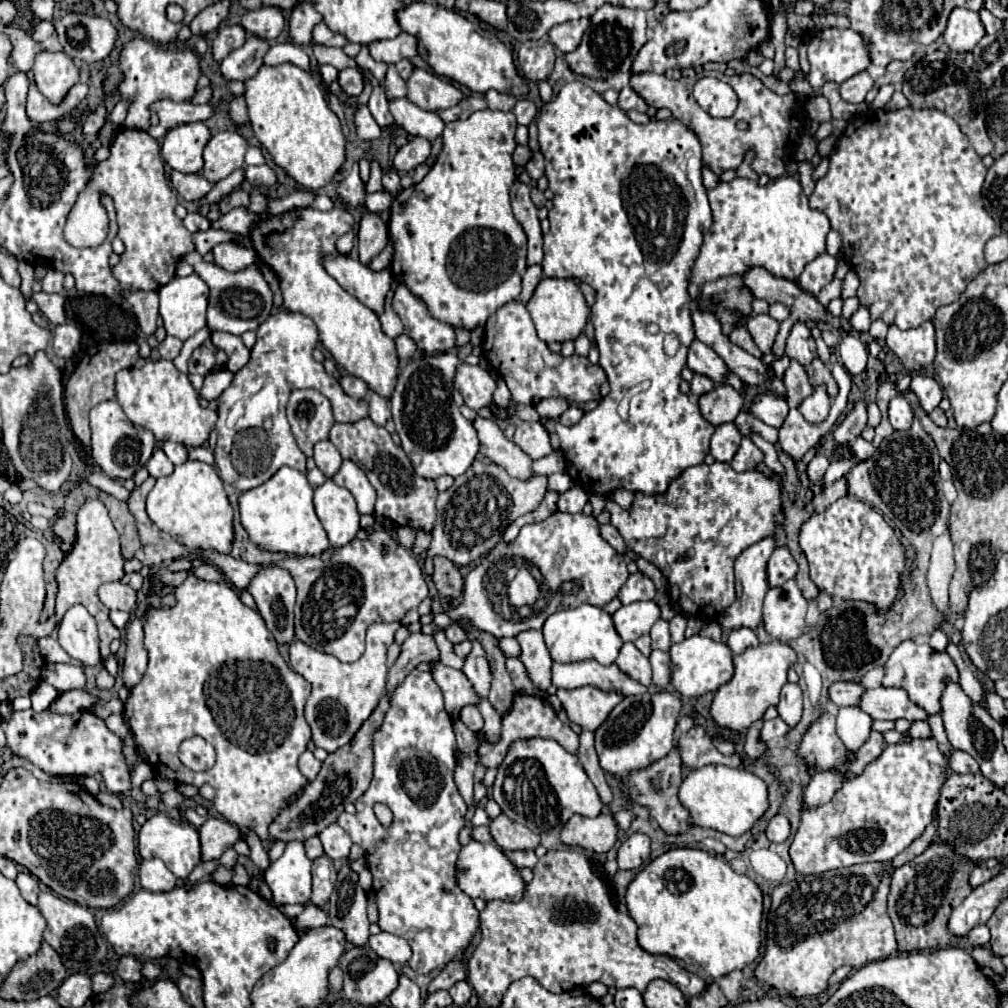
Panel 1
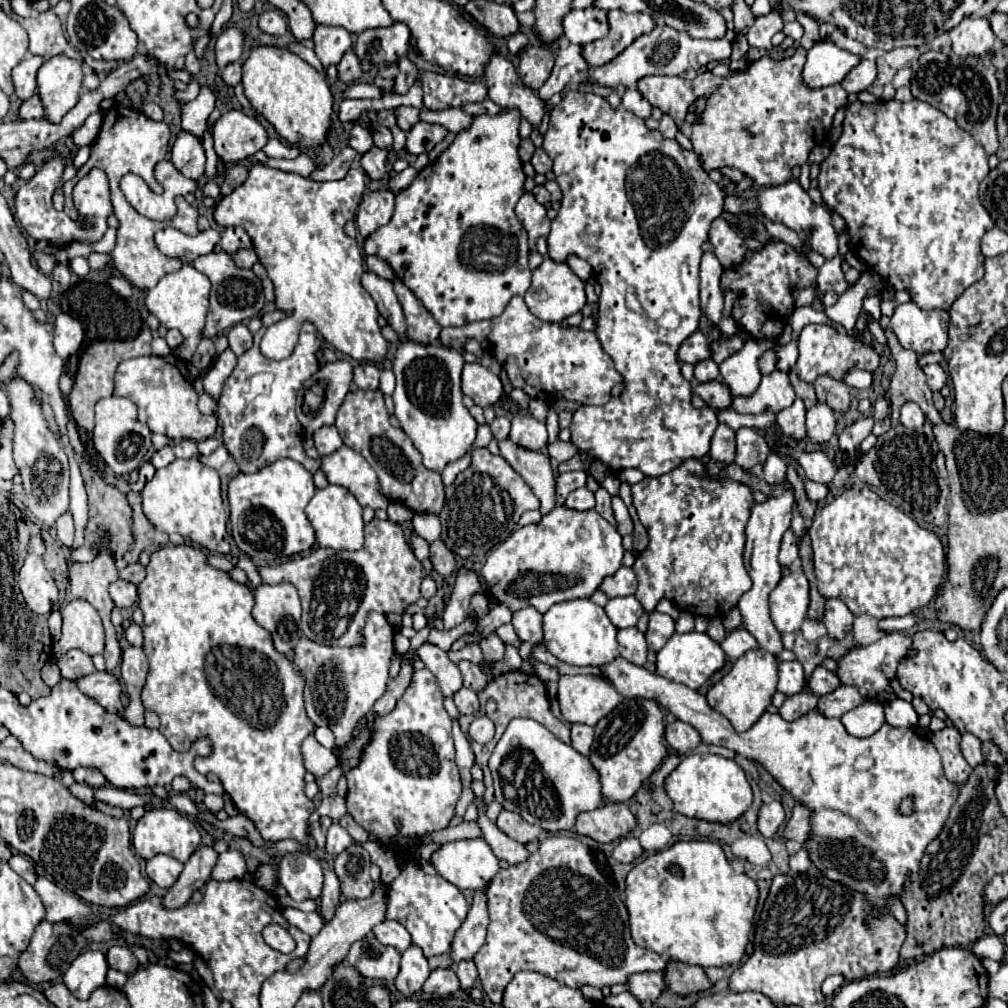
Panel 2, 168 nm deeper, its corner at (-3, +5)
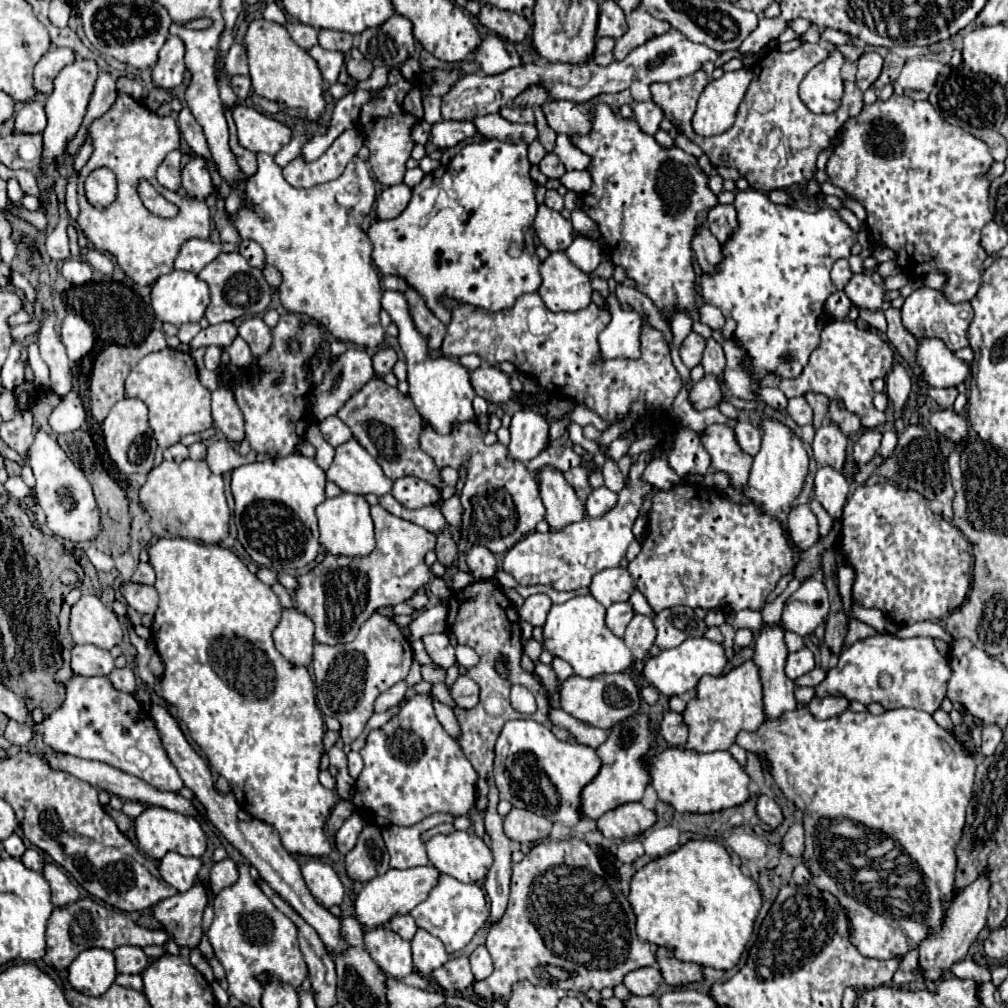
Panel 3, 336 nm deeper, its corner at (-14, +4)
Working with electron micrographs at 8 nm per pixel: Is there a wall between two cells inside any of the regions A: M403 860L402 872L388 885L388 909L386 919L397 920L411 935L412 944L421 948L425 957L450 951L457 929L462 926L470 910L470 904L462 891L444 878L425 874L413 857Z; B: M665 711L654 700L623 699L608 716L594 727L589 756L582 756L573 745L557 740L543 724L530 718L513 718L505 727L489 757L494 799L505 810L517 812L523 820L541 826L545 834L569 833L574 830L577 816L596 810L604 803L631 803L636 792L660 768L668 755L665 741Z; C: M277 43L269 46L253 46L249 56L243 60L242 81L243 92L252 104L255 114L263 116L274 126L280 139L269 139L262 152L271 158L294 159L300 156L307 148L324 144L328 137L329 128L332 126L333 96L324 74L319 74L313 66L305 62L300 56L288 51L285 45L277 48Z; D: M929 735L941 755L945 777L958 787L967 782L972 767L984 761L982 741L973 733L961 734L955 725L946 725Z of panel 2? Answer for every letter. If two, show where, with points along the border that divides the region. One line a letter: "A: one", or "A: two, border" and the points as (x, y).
A: one
B: two, border (588, 756), (588, 760), (598, 775), (602, 796), (601, 801), (603, 803)
C: two, border (280, 139), (282, 138), (290, 143), (294, 143), (304, 150)
D: two, border (962, 734), (959, 744), (960, 751), (971, 767)

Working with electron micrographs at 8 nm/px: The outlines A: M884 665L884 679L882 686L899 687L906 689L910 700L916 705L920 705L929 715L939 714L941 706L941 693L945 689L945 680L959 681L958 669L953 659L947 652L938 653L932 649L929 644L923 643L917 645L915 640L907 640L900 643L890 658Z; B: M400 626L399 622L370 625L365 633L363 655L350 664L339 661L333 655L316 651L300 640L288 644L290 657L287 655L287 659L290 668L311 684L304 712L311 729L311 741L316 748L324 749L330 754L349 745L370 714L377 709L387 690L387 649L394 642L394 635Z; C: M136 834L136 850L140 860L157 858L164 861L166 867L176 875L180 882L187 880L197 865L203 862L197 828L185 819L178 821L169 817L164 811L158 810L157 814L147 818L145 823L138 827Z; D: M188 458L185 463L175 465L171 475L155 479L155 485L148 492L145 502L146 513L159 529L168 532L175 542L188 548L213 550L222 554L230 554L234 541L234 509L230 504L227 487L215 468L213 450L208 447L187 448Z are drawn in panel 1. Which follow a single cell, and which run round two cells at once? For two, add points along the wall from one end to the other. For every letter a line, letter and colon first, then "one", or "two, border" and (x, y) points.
A: one
B: one
C: one
D: two, border (187, 460), (200, 460), (214, 466)

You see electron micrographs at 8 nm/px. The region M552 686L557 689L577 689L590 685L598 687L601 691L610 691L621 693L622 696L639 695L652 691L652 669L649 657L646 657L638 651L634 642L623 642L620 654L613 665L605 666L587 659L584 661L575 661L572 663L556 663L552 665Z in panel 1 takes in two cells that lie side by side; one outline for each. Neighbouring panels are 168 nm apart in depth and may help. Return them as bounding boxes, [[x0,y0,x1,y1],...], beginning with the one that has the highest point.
[[615,642,654,691],[552,659,649,696]]

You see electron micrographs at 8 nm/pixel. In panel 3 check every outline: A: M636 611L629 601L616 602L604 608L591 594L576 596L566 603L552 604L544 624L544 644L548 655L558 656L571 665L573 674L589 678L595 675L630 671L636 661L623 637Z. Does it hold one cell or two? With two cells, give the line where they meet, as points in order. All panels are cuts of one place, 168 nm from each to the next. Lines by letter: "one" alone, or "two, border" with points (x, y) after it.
A: two, border (607, 608), (604, 622), (617, 636), (622, 638)

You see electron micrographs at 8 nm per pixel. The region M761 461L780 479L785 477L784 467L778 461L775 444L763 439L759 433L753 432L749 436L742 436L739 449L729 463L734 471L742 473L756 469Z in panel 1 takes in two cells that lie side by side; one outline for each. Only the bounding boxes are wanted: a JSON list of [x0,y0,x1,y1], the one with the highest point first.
[[749,432,784,479],[729,436,763,473]]

